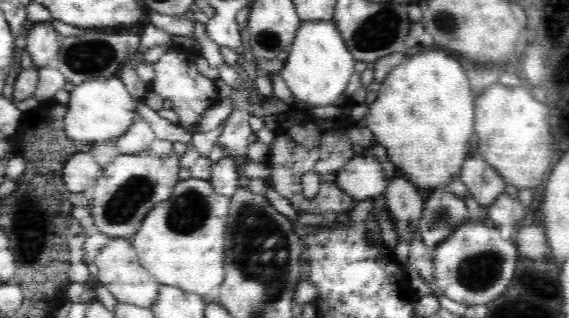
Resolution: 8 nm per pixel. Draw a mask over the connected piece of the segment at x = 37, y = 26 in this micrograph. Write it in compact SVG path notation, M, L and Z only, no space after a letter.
M52 20L36 22L22 37L21 44L31 55L33 65L41 68L47 66L47 63L58 55L61 38L52 26Z

